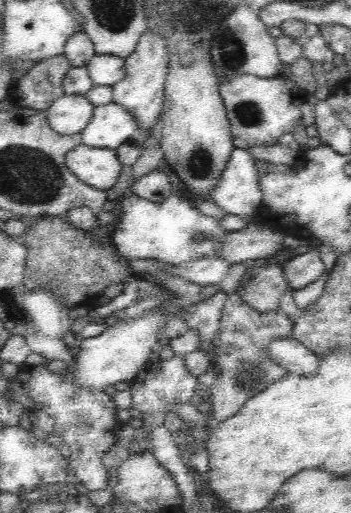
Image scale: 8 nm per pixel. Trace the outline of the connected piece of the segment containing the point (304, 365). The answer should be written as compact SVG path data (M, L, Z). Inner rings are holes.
M292 338L275 340L268 346L268 355L291 374L313 374L319 368L320 357L303 343Z

